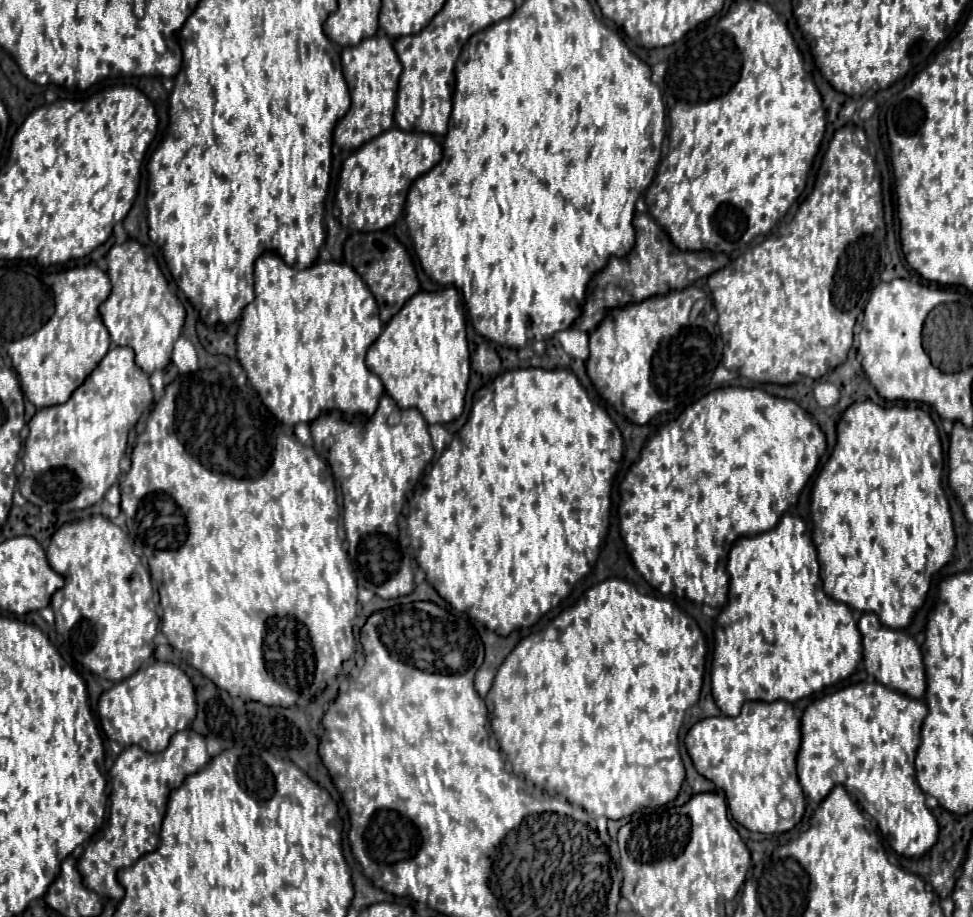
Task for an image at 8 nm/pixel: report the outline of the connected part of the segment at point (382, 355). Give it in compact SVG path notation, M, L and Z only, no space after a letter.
M446 287L434 293L418 291L410 297L370 345L366 365L382 379L384 389L400 409L420 409L430 425L448 423L460 417L470 375L470 353L460 291L456 287Z

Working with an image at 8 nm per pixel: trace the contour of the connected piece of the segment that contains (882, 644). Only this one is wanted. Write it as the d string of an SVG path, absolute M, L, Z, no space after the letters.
M864 613L858 621L858 629L862 633L862 655L864 655L864 667L866 671L876 679L882 681L882 685L898 689L900 693L906 693L908 697L922 699L926 691L926 675L924 675L924 663L922 653L916 645L916 641L906 635L904 631L884 627L874 613Z

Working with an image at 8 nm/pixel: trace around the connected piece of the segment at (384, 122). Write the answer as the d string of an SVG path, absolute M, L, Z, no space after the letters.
M374 35L356 47L344 47L342 71L350 89L352 105L344 119L340 119L334 127L334 143L346 151L354 151L358 145L370 141L370 137L378 137L382 129L390 129L394 125L396 89L402 65L396 57L392 41L386 35Z

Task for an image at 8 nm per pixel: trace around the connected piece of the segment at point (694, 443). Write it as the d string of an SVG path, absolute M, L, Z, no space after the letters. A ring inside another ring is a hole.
M722 387L706 393L702 401L696 401L694 405L686 407L674 421L662 425L656 435L652 435L640 453L638 463L632 463L628 469L624 481L620 483L620 505L618 505L618 517L620 517L620 533L626 543L626 549L636 565L636 569L642 573L642 577L658 589L662 595L678 595L688 597L696 603L706 603L710 607L724 607L726 605L726 593L728 593L728 575L726 575L726 561L728 551L732 543L738 537L744 535L758 535L764 531L770 531L782 517L782 513L796 503L798 493L808 483L812 473L818 467L818 459L826 451L826 437L820 431L820 427L812 421L812 417L796 405L792 399L782 399L768 395L762 389L746 389L746 387Z

